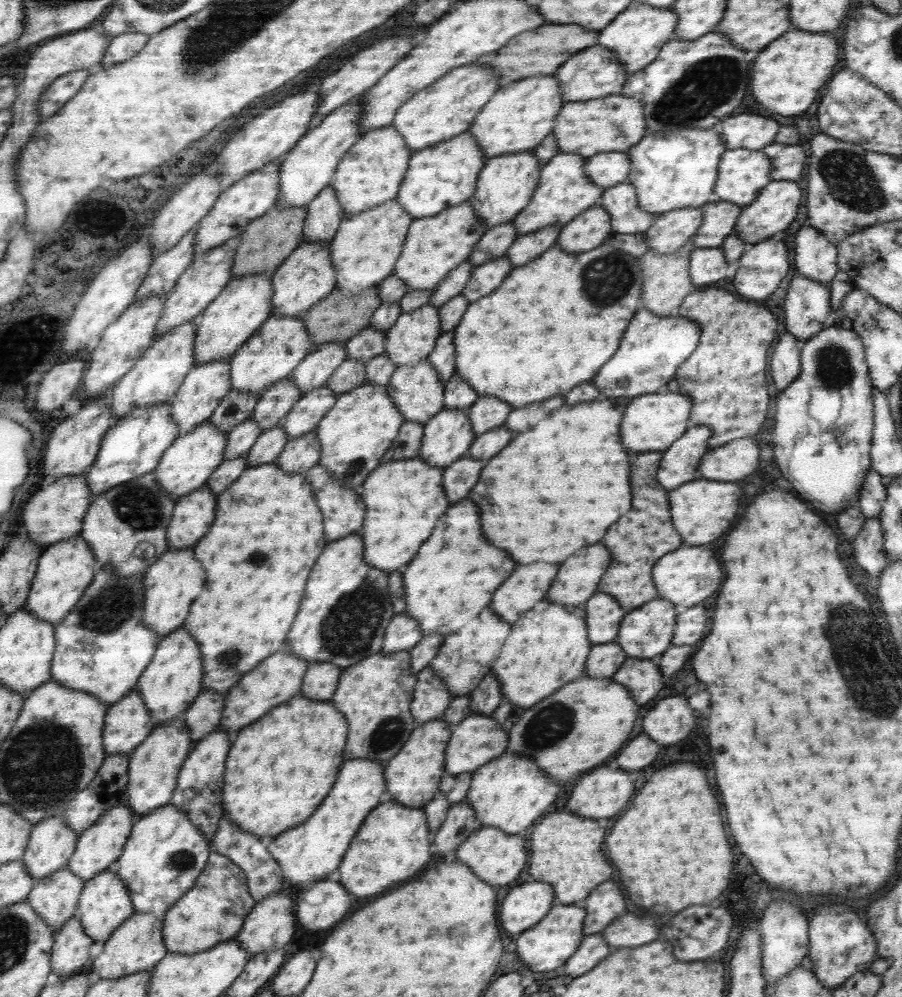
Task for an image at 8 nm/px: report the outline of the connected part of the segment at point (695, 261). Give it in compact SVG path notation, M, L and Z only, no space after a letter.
M694 248L690 253L689 276L695 286L716 283L726 278L728 264L721 248Z

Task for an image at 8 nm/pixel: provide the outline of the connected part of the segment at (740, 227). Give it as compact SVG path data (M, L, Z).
M771 180L760 191L760 194L754 201L742 208L738 219L736 219L734 232L748 246L771 237L776 238L778 232L786 230L790 226L790 222L796 220L800 198L802 198L802 189L798 186L798 182L792 182L792 180Z

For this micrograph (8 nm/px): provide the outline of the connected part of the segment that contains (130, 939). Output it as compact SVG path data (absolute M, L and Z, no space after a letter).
M134 912L112 932L110 939L104 943L103 952L90 962L89 969L102 980L118 980L134 972L151 971L168 952L164 946L162 925L163 921L154 914Z

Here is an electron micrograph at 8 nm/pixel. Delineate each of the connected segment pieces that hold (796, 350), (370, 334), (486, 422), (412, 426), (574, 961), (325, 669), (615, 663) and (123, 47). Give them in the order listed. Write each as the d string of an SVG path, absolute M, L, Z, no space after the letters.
M786 332L774 346L770 368L772 368L772 378L778 384L778 390L783 391L800 374L800 345L796 337Z
M367 325L359 334L349 339L344 344L346 359L365 365L372 357L384 353L385 334L377 331Z
M480 396L466 410L475 436L488 432L492 428L503 426L510 412L508 404L502 402L500 398L494 398L494 396L486 396L486 398Z
M404 421L398 435L384 453L381 464L388 464L392 460L414 460L417 458L420 454L423 432L424 425Z
M600 933L594 936L584 935L580 946L576 952L563 964L559 972L564 972L563 976L582 976L584 972L592 970L600 960L608 956L610 948L602 940Z
M332 662L309 663L300 694L308 700L330 700L336 692L340 668Z
M615 642L596 644L586 660L586 674L590 678L612 678L625 660L624 650Z
M124 32L124 34L116 35L116 38L113 38L108 42L108 47L102 57L102 62L99 68L112 68L120 62L126 62L130 60L132 56L136 56L144 44L148 42L149 36L147 34L142 34L140 32Z

